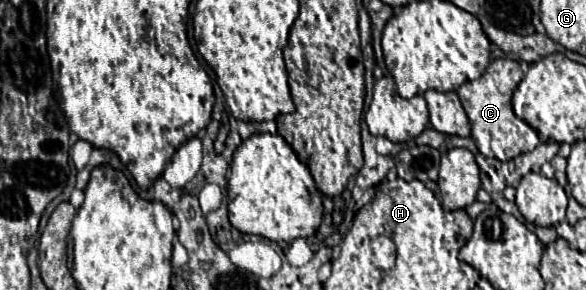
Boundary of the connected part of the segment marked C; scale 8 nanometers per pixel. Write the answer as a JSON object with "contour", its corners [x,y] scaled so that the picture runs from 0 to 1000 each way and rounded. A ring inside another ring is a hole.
{"contour":[[[843,203],[829,231],[819,272],[785,293],[785,307],[778,314],[802,410],[804,472],[812,486],[812,507],[819,514],[819,528],[829,541],[867,555],[891,528],[908,521],[922,497],[915,452],[874,383],[874,321],[884,300],[887,272],[891,272],[891,238],[884,210]],[[829,466],[833,466],[833,486],[829,486]]]}

